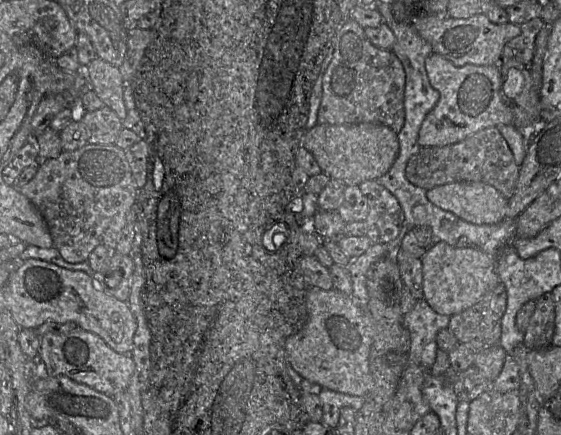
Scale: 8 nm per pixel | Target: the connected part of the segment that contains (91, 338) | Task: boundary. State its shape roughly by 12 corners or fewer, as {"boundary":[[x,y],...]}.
{"boundary":[[82,328],[42,335],[40,364],[112,396],[131,355]]}

